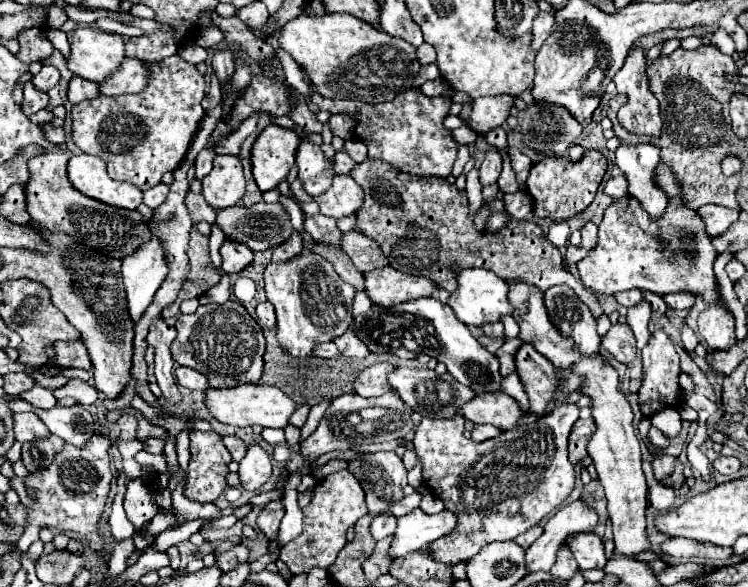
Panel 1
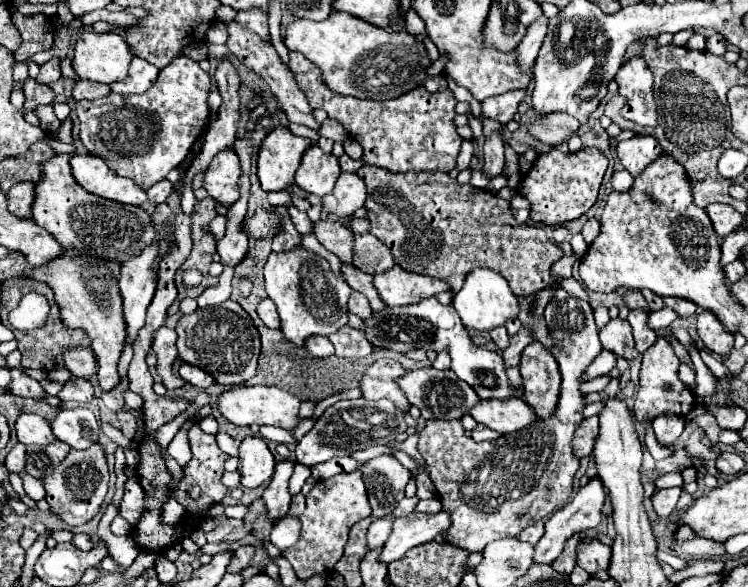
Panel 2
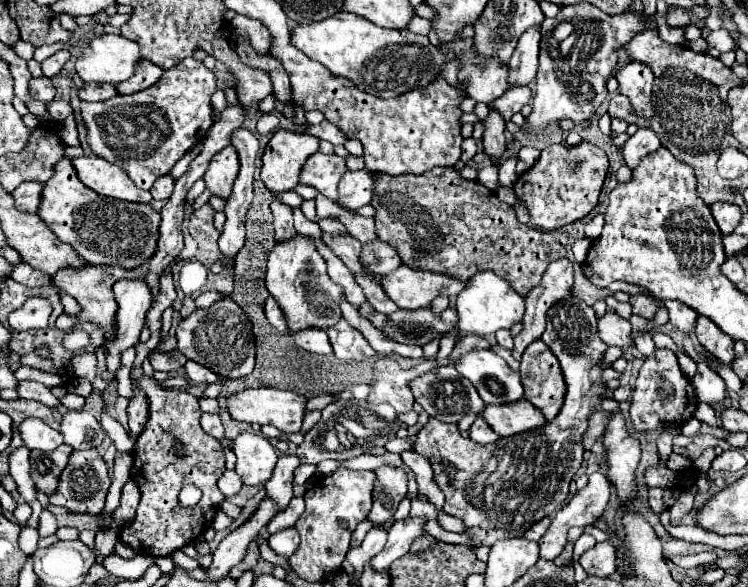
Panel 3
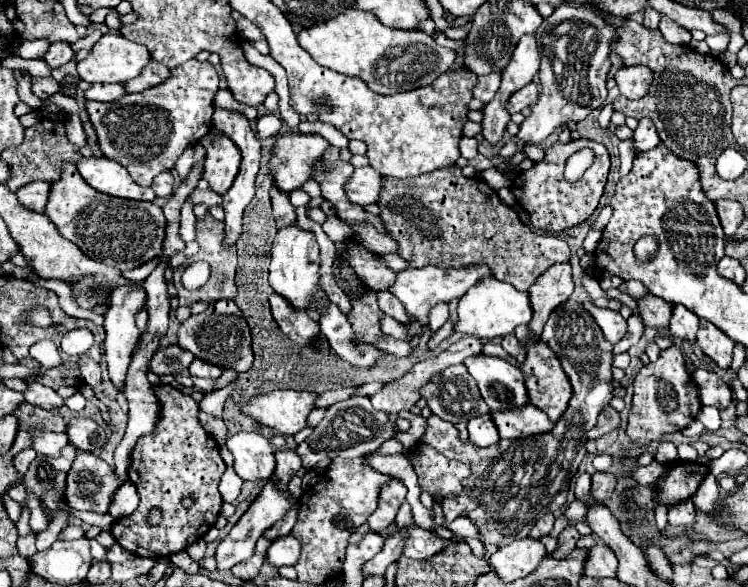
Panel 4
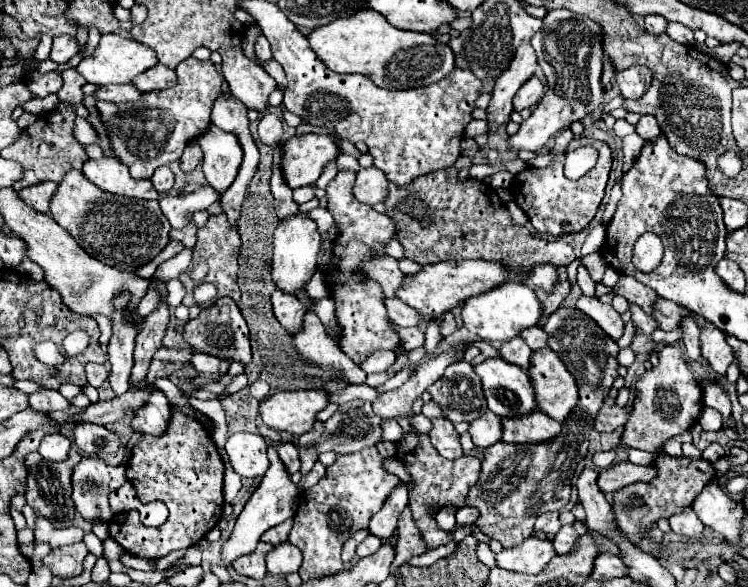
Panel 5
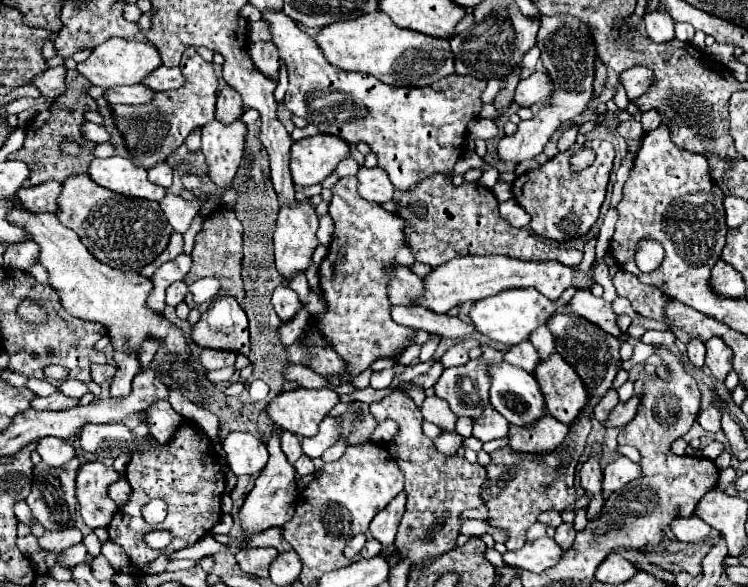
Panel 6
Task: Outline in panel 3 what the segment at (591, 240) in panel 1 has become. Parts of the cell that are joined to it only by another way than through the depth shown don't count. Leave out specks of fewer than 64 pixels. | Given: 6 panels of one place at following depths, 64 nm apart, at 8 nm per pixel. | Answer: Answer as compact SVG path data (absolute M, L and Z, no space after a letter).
M596 214L596 216L584 226L584 236L590 238L590 240L596 238L596 236L600 236L602 226L604 226L604 216L602 216L602 214Z

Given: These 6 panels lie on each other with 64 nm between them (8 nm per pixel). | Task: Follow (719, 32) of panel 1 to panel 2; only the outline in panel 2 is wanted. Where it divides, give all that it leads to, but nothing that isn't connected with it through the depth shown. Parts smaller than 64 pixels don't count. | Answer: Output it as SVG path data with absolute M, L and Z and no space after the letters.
M715 33L706 40L706 50L714 55L723 56L726 52L728 41L720 34Z

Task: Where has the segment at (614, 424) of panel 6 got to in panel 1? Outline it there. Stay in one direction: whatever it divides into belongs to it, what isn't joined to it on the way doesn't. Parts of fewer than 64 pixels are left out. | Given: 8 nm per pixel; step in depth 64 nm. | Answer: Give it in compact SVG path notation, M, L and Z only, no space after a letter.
M592 418L588 420L578 420L572 426L572 432L568 436L568 454L570 454L570 462L578 464L584 456L588 456L586 452L586 444L590 440L590 434L596 430L596 424Z

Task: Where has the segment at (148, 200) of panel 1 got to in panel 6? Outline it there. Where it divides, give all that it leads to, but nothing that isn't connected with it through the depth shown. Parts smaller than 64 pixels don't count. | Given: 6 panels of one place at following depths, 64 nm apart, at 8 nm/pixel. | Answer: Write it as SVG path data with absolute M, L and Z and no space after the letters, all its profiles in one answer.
M166 162L156 164L156 166L148 172L150 182L156 184L156 186L162 186L162 188L170 188L170 186L172 186L172 176L174 176L174 172L172 172L172 168L170 168Z

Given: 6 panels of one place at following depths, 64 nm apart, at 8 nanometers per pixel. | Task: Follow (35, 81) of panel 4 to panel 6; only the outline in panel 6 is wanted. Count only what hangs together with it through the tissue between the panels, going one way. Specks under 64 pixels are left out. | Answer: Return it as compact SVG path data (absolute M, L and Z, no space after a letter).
M64 66L48 68L48 70L44 70L42 74L38 74L38 76L32 80L32 86L36 86L42 96L46 96L46 98L56 98L56 96L64 94L64 90L66 90L64 78L66 78L66 68L64 68Z

